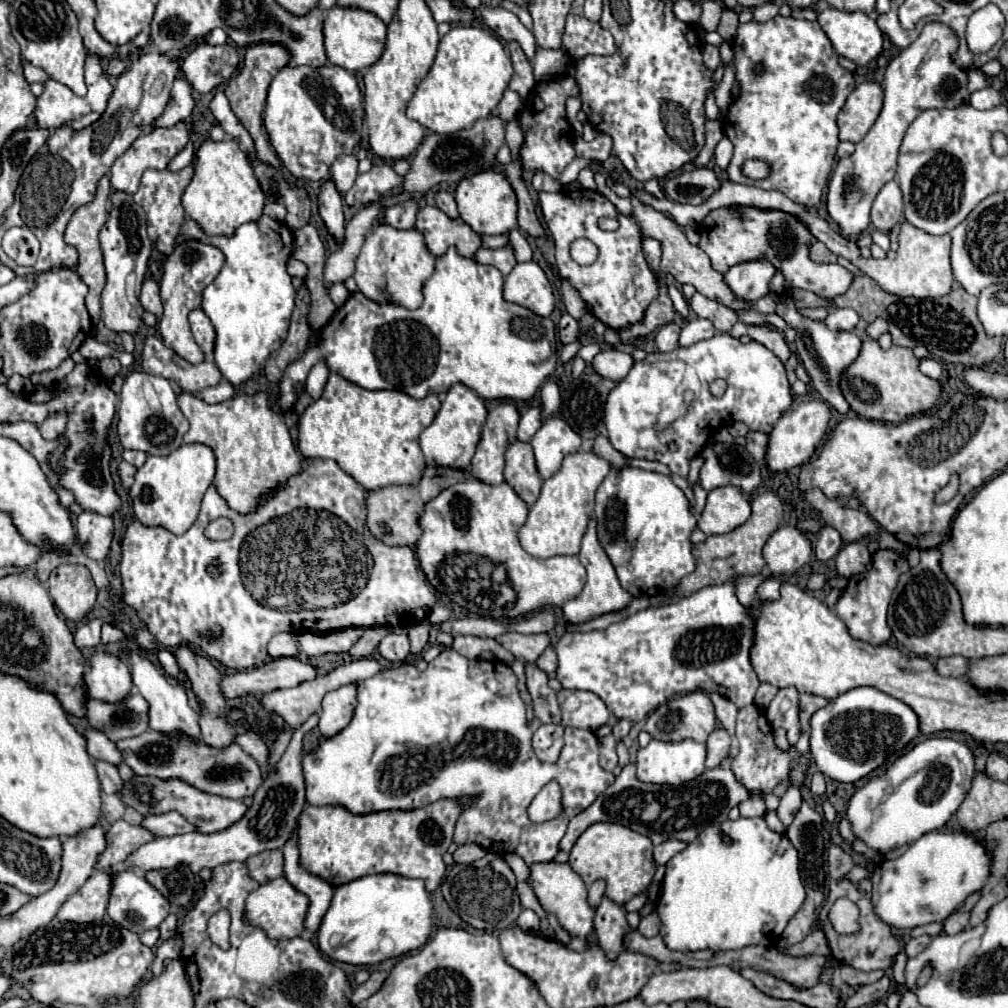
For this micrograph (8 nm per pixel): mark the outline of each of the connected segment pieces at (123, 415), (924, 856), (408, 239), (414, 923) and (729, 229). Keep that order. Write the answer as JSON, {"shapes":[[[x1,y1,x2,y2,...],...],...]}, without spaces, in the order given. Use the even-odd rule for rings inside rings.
{"shapes":[[[133,371,125,377,123,389,119,393,117,417,117,433,121,445,125,449,139,449,149,455,169,455,183,443,183,435,189,429,185,415,177,407,171,381,159,375,149,375,145,371]],[[931,831,911,843,899,859,883,861,873,871,871,903,877,917,887,925,913,929,947,919,969,895,981,893,989,877,989,851,985,851,985,839,977,839,971,833]],[[379,223,365,241,357,261,353,279,359,291,379,303,399,303,407,309,417,309,423,303,421,287,435,271,435,257,425,247,425,239,417,229,397,231,387,223]],[[393,873,365,875,365,877,359,877,345,885,335,887,331,905,319,925,317,943,319,943,319,949,335,961,351,963,351,965,373,965,373,963,381,963,387,957,399,957,407,951,413,951,413,949,419,949,421,945,425,945,433,931,431,915,433,915,431,899,429,899,429,893,425,891,421,879,405,879,405,877,393,875],[335,937,353,937,353,939,347,943,341,943,341,941,337,943]],[[733,207,713,209,699,225,699,247,709,255,715,271,725,273,737,263,765,257,785,277,785,287,791,285,805,291,817,291,817,295,839,297,849,289,849,283,853,283,853,273,839,263,815,263,809,257,813,235,809,235,809,227,805,227,797,215,785,215,785,211,761,211,759,207,737,207,737,211,741,211,741,215,733,215],[775,235,783,237,773,239]]]}

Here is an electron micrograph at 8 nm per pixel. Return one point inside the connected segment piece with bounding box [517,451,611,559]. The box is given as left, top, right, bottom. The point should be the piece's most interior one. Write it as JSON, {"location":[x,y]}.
{"location":[556,523]}

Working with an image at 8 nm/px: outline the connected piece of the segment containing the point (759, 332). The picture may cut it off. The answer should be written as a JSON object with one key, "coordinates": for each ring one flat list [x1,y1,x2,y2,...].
{"coordinates":[[749,325,747,335,759,343,763,343,767,349,771,349,779,359,783,359,785,365,789,358,789,345,781,331,773,329,771,325]]}

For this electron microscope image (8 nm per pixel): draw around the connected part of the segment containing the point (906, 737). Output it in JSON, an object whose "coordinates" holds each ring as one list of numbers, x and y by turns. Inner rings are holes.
{"coordinates":[[857,687,837,699,831,699,823,709,815,711,811,717,809,735,811,755,817,769,835,781,855,783,873,769,881,767,891,753,901,751,919,735,919,731,917,715,905,703,875,687]]}

